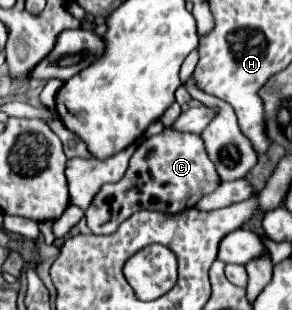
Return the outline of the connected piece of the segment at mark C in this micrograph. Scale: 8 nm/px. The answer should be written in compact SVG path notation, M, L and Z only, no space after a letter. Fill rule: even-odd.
M165 128L161 134L145 138L137 146L131 164L119 182L103 184L99 188L85 212L87 226L93 234L113 234L123 220L139 210L177 214L195 206L203 194L215 192L219 184L219 174L205 152L203 138L199 134Z

